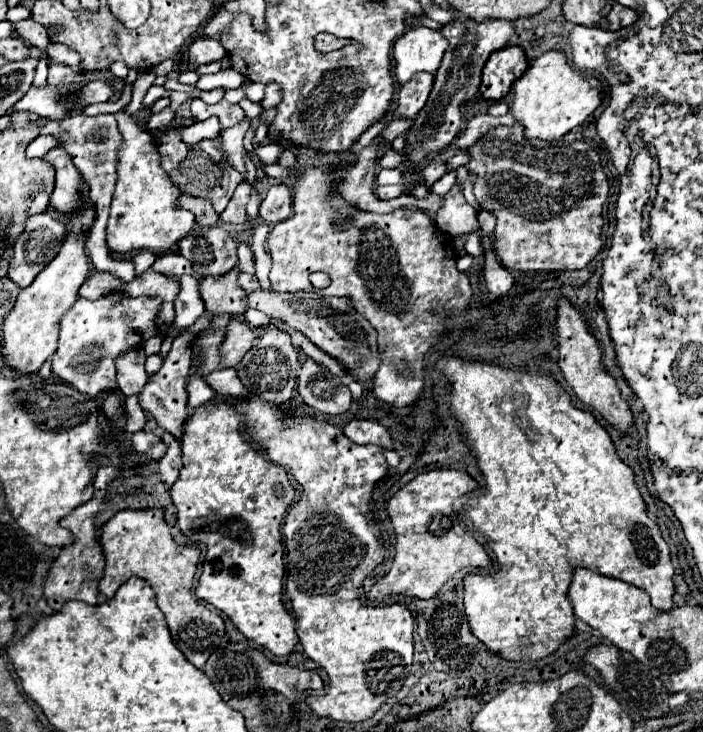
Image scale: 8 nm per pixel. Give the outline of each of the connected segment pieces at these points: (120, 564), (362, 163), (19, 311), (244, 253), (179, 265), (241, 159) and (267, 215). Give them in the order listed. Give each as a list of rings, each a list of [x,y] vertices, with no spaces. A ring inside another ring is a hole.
[[[123,510],[117,512],[101,530],[101,544],[105,554],[105,578],[99,584],[103,596],[113,598],[117,588],[131,576],[143,578],[157,594],[157,604],[165,614],[173,642],[187,660],[197,668],[203,668],[207,658],[219,648],[225,636],[225,624],[219,614],[207,610],[205,604],[193,598],[193,576],[199,564],[199,548],[179,546],[167,522],[163,520],[163,510]]]
[[[375,140],[373,144],[369,144],[367,148],[361,150],[357,164],[351,166],[343,180],[337,184],[337,190],[343,194],[345,200],[349,200],[351,204],[357,204],[357,208],[367,210],[367,212],[377,212],[377,214],[385,214],[397,208],[419,208],[419,210],[427,210],[427,212],[436,213],[443,205],[442,197],[431,192],[427,198],[415,198],[411,194],[403,194],[395,200],[383,202],[375,196],[373,190],[373,182],[377,176],[377,158],[379,158],[379,142]]]
[[[93,206],[67,218],[69,234],[59,254],[55,256],[51,264],[47,264],[43,272],[39,272],[39,276],[29,288],[19,292],[13,310],[5,316],[1,324],[1,334],[3,334],[1,358],[5,366],[9,366],[21,376],[37,374],[43,362],[51,358],[57,350],[59,318],[63,316],[63,312],[67,312],[73,306],[73,302],[77,300],[77,292],[89,274],[89,256],[85,252],[85,232],[93,224],[93,218],[95,218]]]
[[[240,242],[240,244],[238,244],[237,257],[240,270],[242,272],[254,275],[254,255],[251,252],[250,246],[248,244],[244,244],[244,242]]]
[[[163,254],[155,260],[153,264],[153,270],[155,272],[161,272],[161,274],[169,274],[169,276],[181,276],[181,274],[191,274],[195,276],[197,280],[201,280],[203,276],[201,274],[195,274],[191,262],[187,258],[183,258],[181,254]]]
[[[243,118],[243,124],[233,126],[233,128],[223,128],[221,130],[221,146],[227,154],[227,164],[241,172],[247,178],[247,168],[245,168],[245,148],[243,148],[243,136],[249,128],[249,118]]]
[[[285,184],[271,186],[261,204],[259,216],[267,224],[277,224],[287,220],[291,216],[291,188]]]

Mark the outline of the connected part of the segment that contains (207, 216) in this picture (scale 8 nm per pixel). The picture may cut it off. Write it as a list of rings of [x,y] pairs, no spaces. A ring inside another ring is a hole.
[[[181,194],[175,204],[177,204],[177,208],[193,212],[199,226],[213,226],[219,220],[219,214],[215,212],[211,200],[207,200],[207,198],[195,198],[191,194]]]

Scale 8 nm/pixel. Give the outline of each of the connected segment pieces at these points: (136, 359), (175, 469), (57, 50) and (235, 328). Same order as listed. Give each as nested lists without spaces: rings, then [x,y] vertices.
[[[135,350],[119,356],[117,364],[117,384],[119,390],[127,396],[139,394],[147,384],[147,372],[145,372],[145,352]]]
[[[163,434],[163,442],[167,444],[167,452],[159,460],[159,474],[161,474],[163,484],[167,484],[167,488],[171,488],[175,484],[175,480],[179,478],[179,470],[181,470],[181,444],[171,434]]]
[[[49,44],[47,54],[49,54],[51,60],[65,62],[65,64],[69,64],[69,66],[75,68],[75,70],[81,70],[81,68],[79,68],[79,56],[77,56],[75,52],[71,52],[71,50],[69,50],[67,46],[63,46],[63,44]]]
[[[237,318],[227,326],[227,338],[223,342],[223,364],[221,366],[237,366],[243,356],[253,348],[257,334],[253,328]]]

